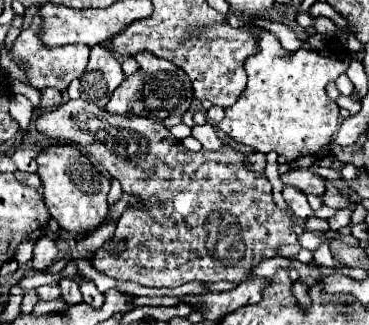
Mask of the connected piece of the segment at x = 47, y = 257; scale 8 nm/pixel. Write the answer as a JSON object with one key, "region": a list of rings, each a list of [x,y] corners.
{"region":[[[41,236],[37,242],[35,242],[35,250],[33,250],[33,268],[37,272],[45,272],[57,258],[57,246],[55,242],[49,238],[49,236]]]}

